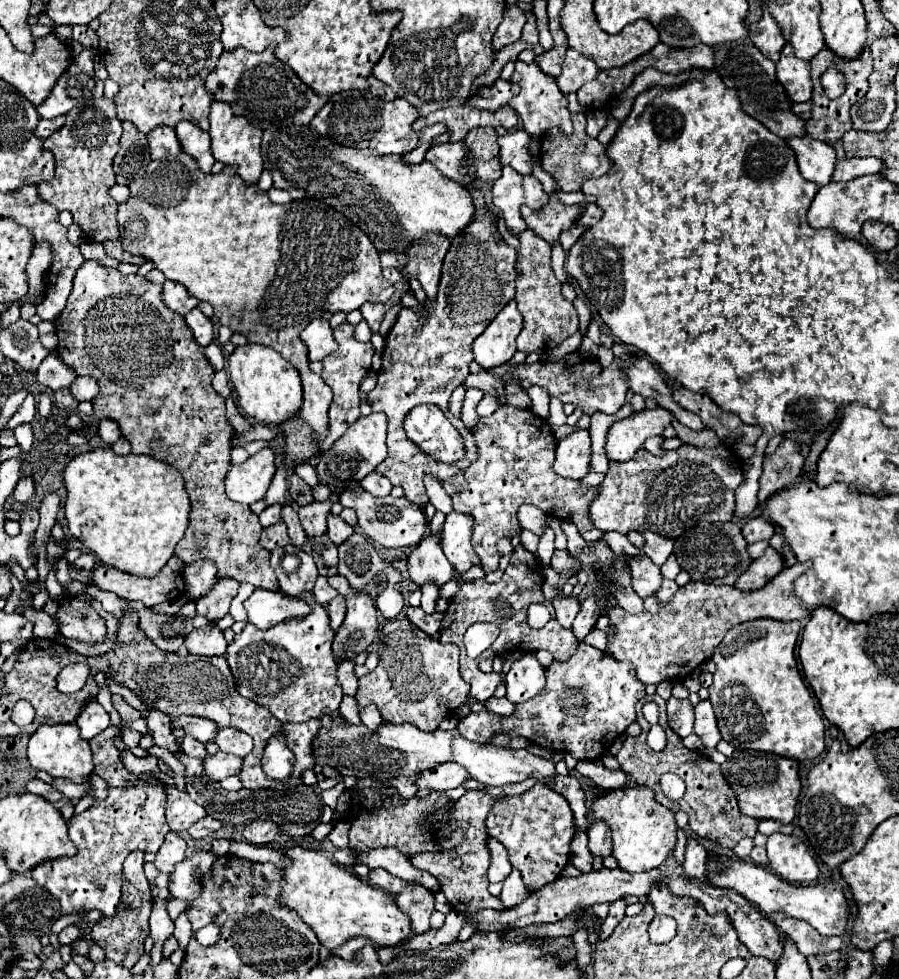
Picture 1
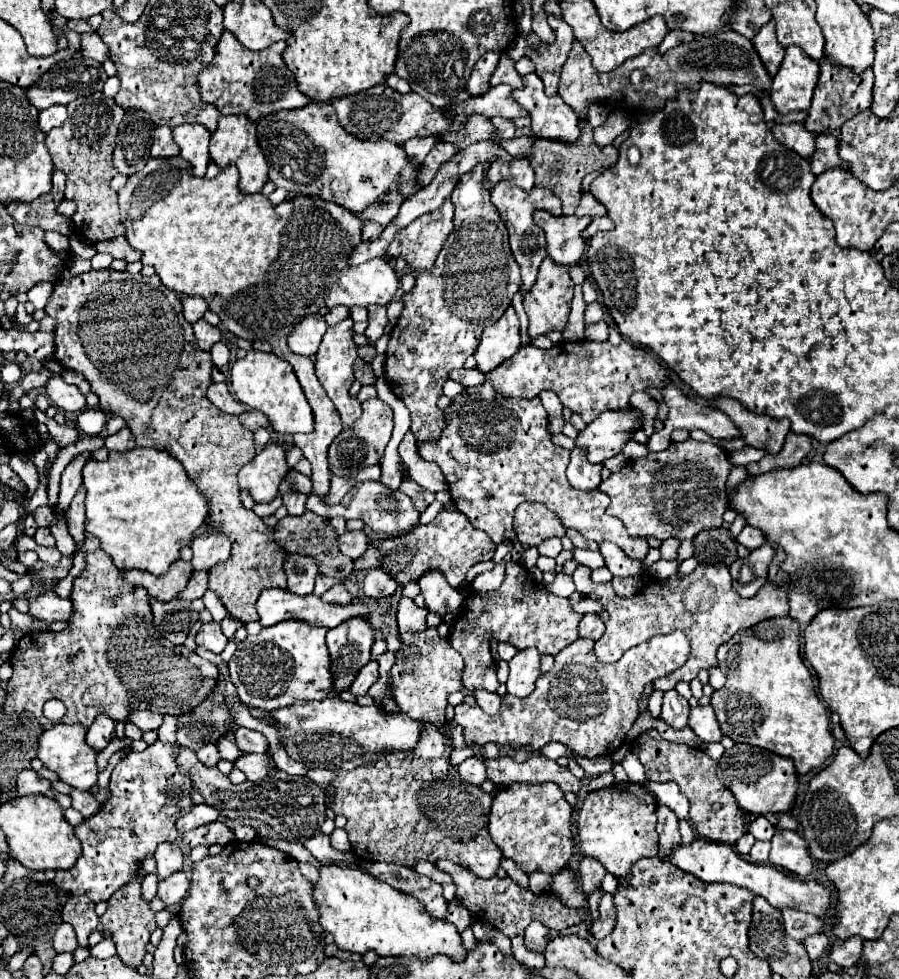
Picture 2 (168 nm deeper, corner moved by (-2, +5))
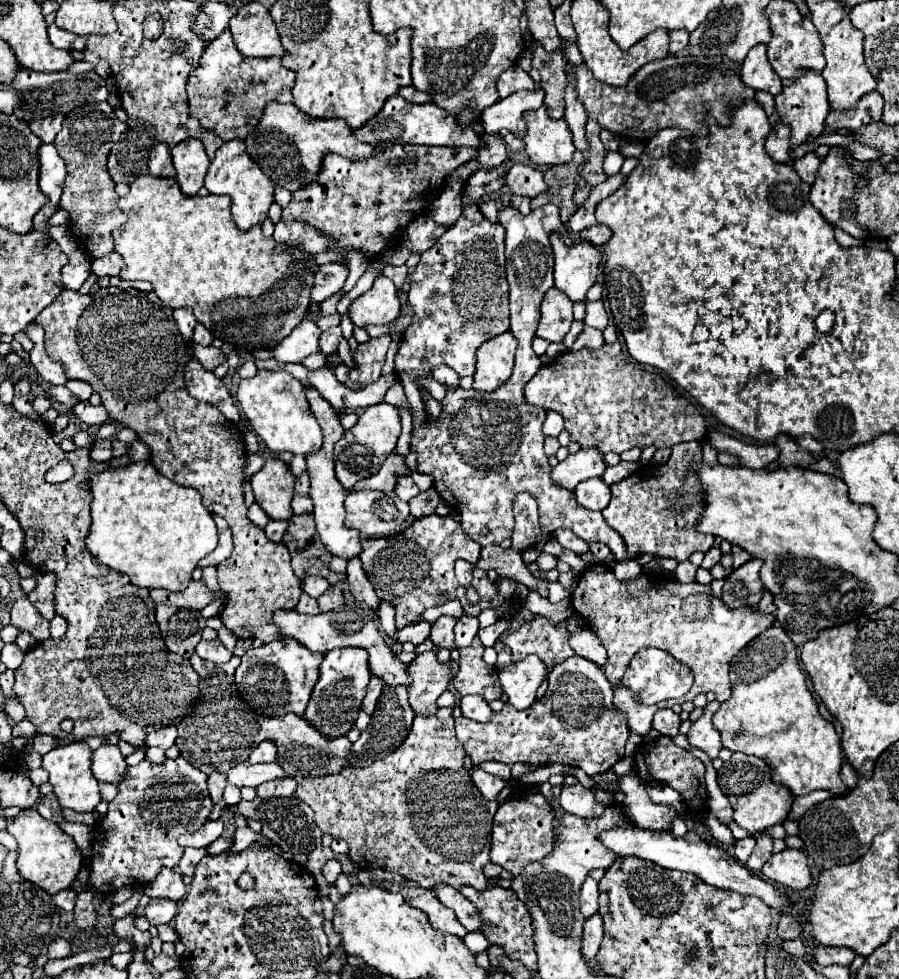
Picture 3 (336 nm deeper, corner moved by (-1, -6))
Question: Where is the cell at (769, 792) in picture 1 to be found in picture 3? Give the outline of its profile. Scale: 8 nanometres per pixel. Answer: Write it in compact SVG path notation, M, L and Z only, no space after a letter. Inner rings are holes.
M732 753L730 761L722 765L718 771L718 785L734 809L734 821L748 833L760 833L766 827L782 823L794 801L794 795L786 785L776 785L770 779L770 769L762 759L744 753Z

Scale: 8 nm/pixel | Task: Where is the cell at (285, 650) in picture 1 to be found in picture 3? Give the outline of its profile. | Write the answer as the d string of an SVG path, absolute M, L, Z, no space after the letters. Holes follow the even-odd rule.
M292 637L278 639L274 643L250 649L242 655L242 663L236 669L236 687L240 697L260 715L284 717L286 713L302 715L310 693L318 681L318 669L324 655L312 653L304 645L298 645Z

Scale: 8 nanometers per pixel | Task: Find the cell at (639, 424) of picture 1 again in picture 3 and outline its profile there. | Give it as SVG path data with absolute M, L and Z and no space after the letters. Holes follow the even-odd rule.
M580 449L574 455L568 455L564 461L560 461L554 469L552 469L552 481L566 489L566 491L574 491L574 487L590 477L600 477L604 473L606 465L602 459L602 453L596 449Z

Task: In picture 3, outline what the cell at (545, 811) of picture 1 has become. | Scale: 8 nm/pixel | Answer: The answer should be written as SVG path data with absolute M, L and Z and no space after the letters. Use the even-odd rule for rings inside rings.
M534 793L524 799L508 799L498 807L498 813L494 817L490 861L516 877L528 863L540 861L552 851L554 837L556 837L554 813L542 793Z

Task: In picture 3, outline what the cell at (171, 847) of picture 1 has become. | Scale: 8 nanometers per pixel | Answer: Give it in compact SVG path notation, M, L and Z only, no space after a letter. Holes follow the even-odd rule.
M162 869L150 885L144 885L144 893L152 899L180 901L186 895L186 885L184 885L182 875L178 871Z

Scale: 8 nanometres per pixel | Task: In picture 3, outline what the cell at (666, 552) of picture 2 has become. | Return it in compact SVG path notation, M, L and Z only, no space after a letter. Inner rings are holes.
M682 561L682 563L678 563L676 579L678 579L680 583L692 583L694 577L696 577L696 571L698 571L696 565L692 565L690 561Z

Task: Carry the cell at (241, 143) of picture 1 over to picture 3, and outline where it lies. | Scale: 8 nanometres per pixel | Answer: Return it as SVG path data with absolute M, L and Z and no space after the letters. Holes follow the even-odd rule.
M226 141L214 161L210 161L206 179L204 179L204 187L210 193L216 195L228 195L232 199L232 217L234 223L238 225L238 229L248 231L254 225L262 225L264 219L268 217L268 209L274 203L274 185L272 181L262 173L262 169L258 169L258 165L254 165L254 161L250 159L250 155L246 153L246 145L242 141Z

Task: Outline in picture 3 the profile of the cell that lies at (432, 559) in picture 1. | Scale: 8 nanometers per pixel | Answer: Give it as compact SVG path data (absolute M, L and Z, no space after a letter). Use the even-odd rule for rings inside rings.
M440 617L436 623L432 623L432 633L430 633L432 643L436 647L444 647L448 651L456 649L456 643L454 643L454 625L456 625L454 617Z

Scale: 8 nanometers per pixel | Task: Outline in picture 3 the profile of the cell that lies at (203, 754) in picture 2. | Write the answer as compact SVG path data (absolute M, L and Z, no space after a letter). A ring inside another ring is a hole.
M212 773L208 777L208 791L210 791L210 797L214 803L222 801L222 793L224 793L226 785L228 785L228 781L226 781L226 775L222 775L222 773Z

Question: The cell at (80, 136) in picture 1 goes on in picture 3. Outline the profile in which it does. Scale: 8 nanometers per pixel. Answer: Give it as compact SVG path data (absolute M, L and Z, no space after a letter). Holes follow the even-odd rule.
M86 103L72 109L66 115L62 123L62 131L56 135L54 141L54 147L58 149L60 157L66 161L66 169L68 169L62 187L60 209L70 213L68 229L92 259L114 251L112 229L126 221L126 215L118 209L120 197L114 191L116 183L110 179L106 169L108 153L124 131L126 131L126 123L122 123L116 117L114 107L110 103Z

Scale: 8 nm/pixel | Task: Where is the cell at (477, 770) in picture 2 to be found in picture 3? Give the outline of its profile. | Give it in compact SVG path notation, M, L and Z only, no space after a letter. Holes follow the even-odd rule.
M474 769L472 771L472 781L476 783L476 787L480 789L480 793L486 797L486 799L498 799L500 791L504 789L504 781L496 775L490 775L482 769Z

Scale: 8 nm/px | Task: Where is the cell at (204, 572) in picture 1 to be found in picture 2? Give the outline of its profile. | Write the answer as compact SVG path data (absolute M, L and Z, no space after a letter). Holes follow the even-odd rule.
M205 534L191 542L193 570L211 570L217 564L223 564L229 558L231 542L225 534Z

